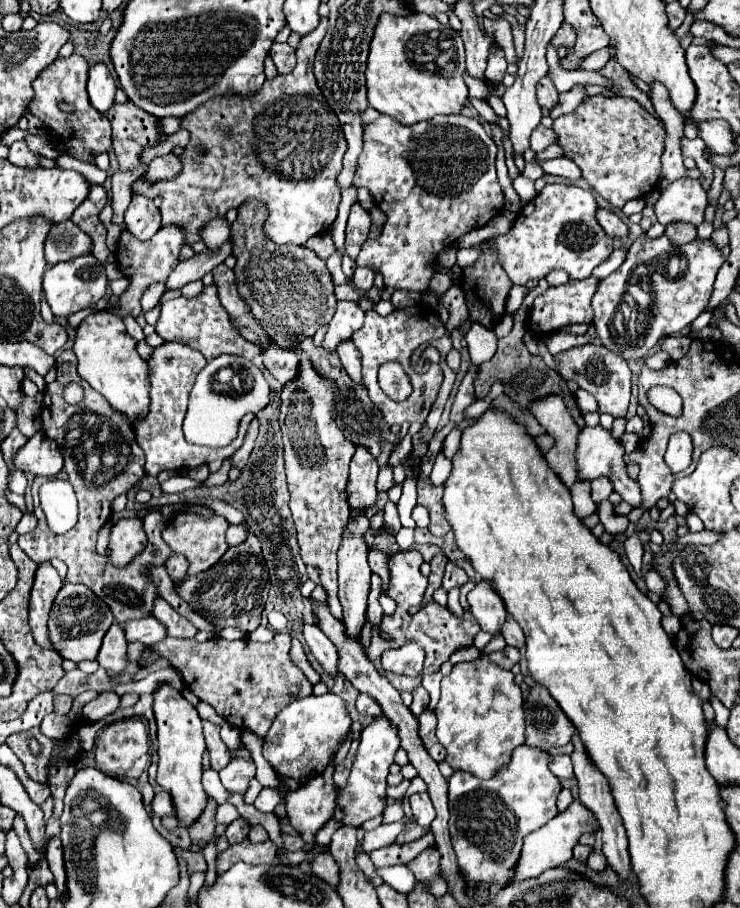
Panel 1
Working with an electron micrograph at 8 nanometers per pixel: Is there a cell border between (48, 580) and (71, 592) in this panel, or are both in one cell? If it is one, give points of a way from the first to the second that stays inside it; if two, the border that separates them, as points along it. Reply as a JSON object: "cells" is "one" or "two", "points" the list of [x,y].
{"cells":"two","points":[[54,649],[51,635],[49,634],[48,621],[54,599],[57,592],[64,586],[64,582]]}

